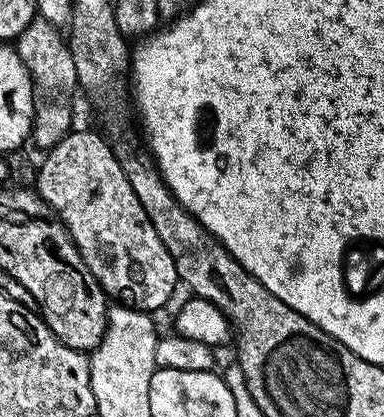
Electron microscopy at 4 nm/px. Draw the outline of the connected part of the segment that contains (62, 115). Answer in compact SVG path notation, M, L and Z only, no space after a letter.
M35 17L24 29L24 33L18 35L16 40L16 50L22 63L28 69L30 80L34 83L34 126L32 128L32 143L41 149L54 147L64 136L70 134L72 124L70 124L70 94L76 91L78 78L76 77L76 65L72 61L72 53L69 44L57 26L49 23L47 19Z

